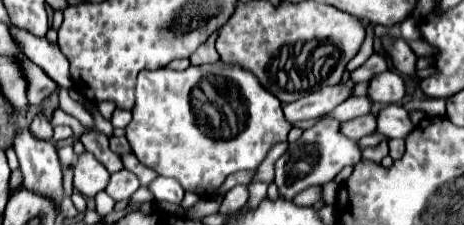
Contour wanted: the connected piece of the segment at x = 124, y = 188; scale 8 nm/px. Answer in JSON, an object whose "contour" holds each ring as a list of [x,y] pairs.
{"contour":[[[121,169],[119,173],[111,175],[107,193],[109,193],[115,201],[123,201],[123,199],[129,199],[129,197],[139,189],[139,185],[141,185],[141,183],[139,183],[137,175],[133,175],[133,173],[127,171],[127,169]]]}

